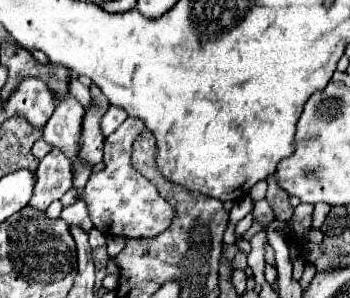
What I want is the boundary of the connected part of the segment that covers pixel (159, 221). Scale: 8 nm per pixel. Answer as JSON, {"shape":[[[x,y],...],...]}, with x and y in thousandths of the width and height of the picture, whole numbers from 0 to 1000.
{"shape":[[[363,396],[323,450],[300,470],[294,550],[300,564],[260,591],[243,624],[243,678],[254,698],[254,725],[277,772],[306,792],[346,799],[431,799],[477,772],[500,732],[494,691],[454,658],[443,624],[386,570],[374,544],[380,477],[414,436],[414,416],[397,396]]]}

